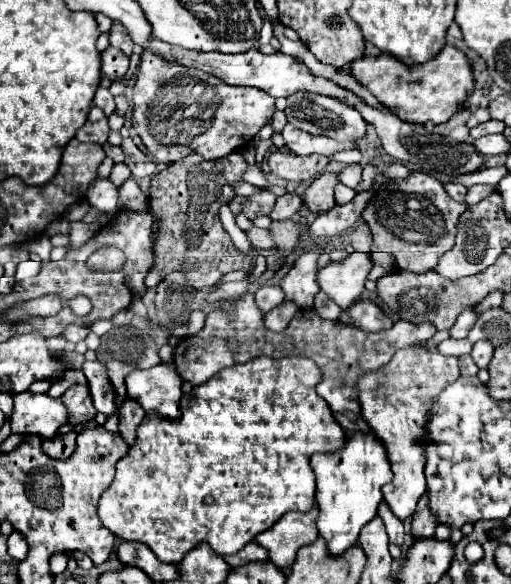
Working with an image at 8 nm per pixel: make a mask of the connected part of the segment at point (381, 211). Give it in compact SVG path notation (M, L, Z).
M411 172L403 180L383 182L365 206L361 218L371 228L373 252L393 254L401 270L429 272L437 266L439 256L453 248L457 220L465 210L467 204L455 202L437 178L425 172Z

